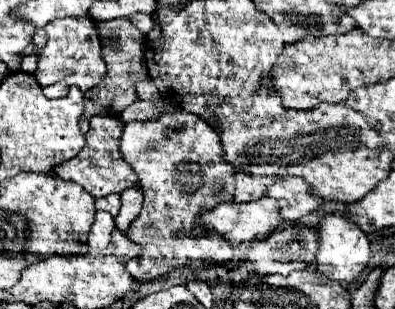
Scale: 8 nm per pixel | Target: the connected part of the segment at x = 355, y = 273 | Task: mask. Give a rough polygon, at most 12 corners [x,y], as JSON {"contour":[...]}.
{"contour":[[340,214],[322,216],[318,272],[354,282],[370,260],[368,236]]}

